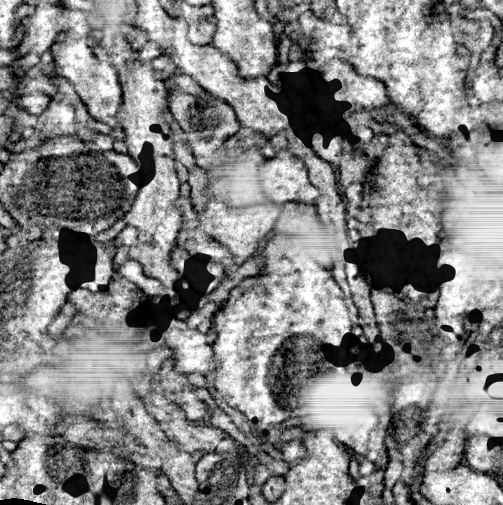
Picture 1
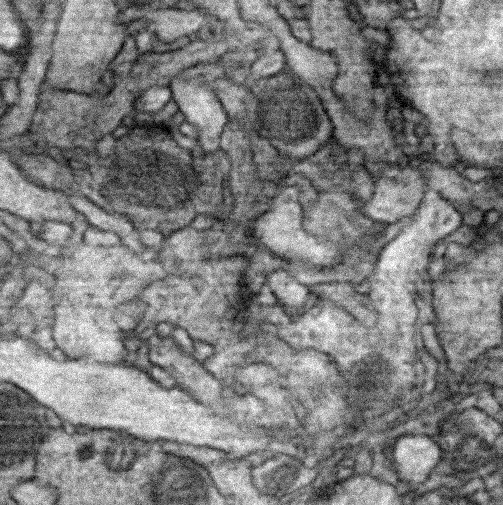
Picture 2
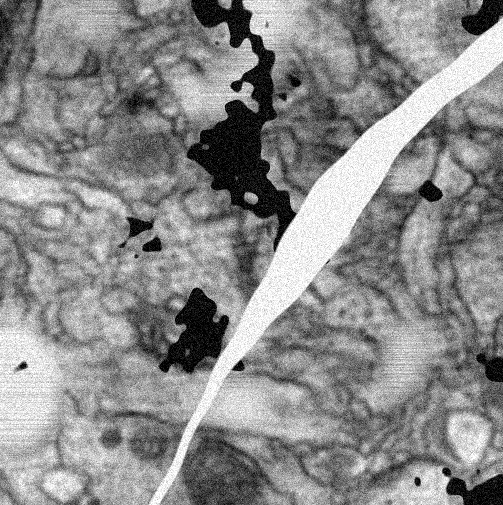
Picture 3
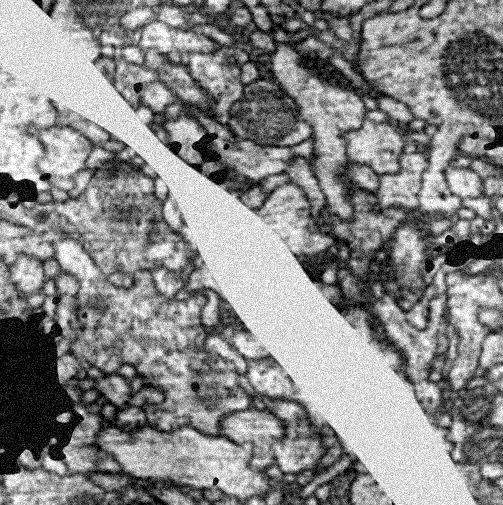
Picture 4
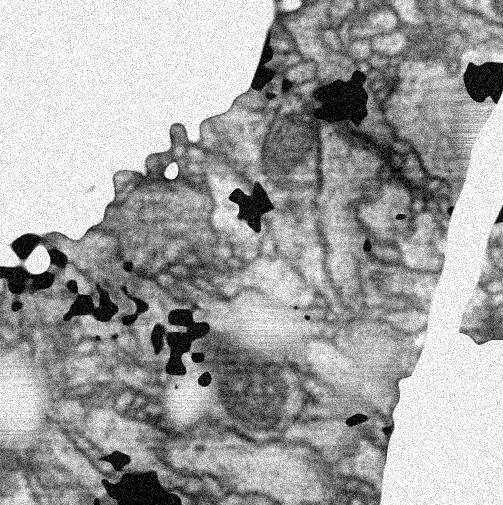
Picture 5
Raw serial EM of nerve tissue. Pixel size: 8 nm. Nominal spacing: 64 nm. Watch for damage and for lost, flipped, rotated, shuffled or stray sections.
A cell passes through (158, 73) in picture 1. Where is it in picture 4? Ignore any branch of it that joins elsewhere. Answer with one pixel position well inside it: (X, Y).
(250, 72)

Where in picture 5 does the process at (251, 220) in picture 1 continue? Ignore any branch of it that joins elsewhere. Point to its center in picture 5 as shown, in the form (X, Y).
(283, 286)

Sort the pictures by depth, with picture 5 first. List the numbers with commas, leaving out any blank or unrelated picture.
5, 4, 3, 2, 1

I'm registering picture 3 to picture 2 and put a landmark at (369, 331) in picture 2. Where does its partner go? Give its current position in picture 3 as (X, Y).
(396, 301)

